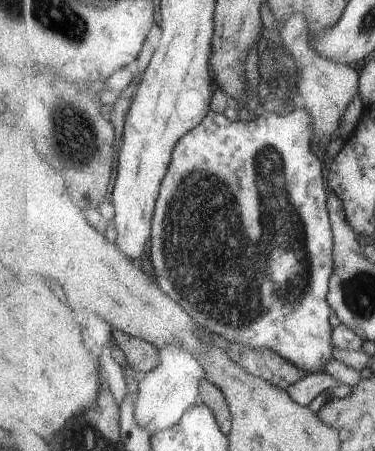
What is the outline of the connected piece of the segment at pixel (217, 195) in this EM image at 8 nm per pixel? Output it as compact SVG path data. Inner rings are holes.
M305 108L296 109L290 114L274 111L263 112L254 121L230 120L228 116L211 110L205 120L186 133L174 147L173 159L168 174L162 181L155 205L151 232L152 262L158 274L156 278L158 286L166 290L165 293L170 294L170 298L174 298L200 327L210 333L223 336L231 343L278 351L278 354L291 360L309 374L325 372L326 365L334 359L335 347L333 344L334 326L330 325L333 308L328 300L329 282L335 267L335 240L327 205L330 190L328 190L327 180L324 179L324 164L312 150L314 132L313 116Z

